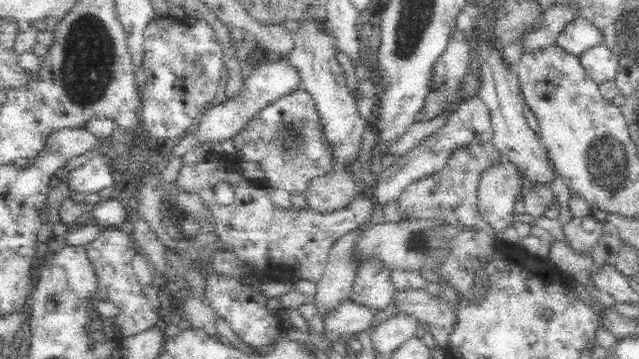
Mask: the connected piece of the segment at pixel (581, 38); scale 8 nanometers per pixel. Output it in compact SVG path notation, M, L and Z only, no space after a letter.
M580 16L568 23L564 32L557 38L557 43L570 54L580 56L589 48L602 45L604 35L593 22L586 17Z

